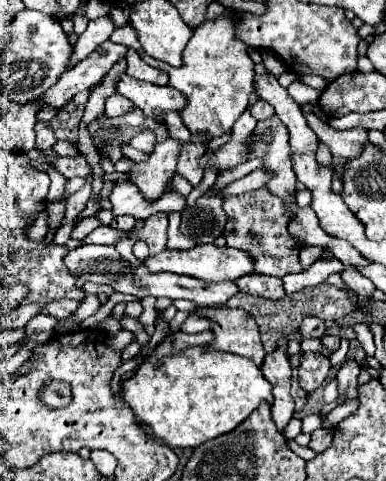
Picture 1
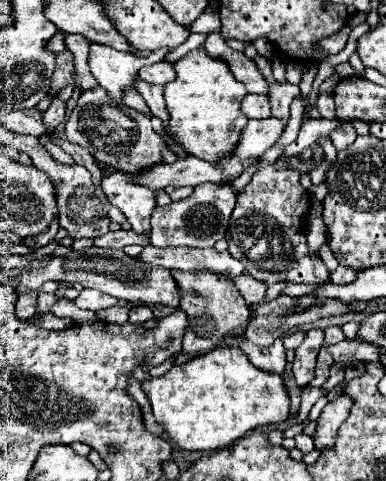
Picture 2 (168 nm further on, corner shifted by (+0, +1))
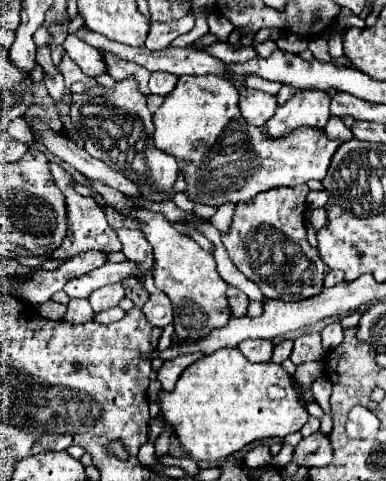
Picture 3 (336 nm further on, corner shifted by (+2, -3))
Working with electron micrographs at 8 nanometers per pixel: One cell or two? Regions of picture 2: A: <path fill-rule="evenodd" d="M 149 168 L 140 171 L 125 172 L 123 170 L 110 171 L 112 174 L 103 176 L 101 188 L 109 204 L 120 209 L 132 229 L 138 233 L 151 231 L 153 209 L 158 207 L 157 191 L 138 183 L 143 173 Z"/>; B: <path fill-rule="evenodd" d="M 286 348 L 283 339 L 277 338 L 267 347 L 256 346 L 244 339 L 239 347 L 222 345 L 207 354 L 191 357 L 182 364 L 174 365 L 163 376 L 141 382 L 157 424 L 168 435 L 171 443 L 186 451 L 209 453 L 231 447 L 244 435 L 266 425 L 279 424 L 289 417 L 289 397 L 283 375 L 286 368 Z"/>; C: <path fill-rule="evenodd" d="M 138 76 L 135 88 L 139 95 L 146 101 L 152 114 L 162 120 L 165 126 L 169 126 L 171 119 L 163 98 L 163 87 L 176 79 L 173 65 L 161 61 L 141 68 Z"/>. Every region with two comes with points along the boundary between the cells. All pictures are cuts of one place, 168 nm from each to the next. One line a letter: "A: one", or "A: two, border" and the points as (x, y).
A: one
B: two, border (239, 346), (240, 350), (253, 365), (263, 371), (281, 376)
C: two, border (139, 79), (141, 78), (151, 84), (159, 84), (162, 87)

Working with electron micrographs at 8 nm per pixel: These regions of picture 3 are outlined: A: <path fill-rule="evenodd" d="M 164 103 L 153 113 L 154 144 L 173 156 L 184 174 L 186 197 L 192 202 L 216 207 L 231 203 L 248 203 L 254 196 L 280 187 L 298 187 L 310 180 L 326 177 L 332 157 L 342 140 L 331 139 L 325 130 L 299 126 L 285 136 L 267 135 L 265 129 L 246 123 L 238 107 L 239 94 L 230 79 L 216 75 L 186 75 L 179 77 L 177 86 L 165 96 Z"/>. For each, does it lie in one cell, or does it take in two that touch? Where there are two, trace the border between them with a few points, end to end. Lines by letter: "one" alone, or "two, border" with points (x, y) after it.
A: one

